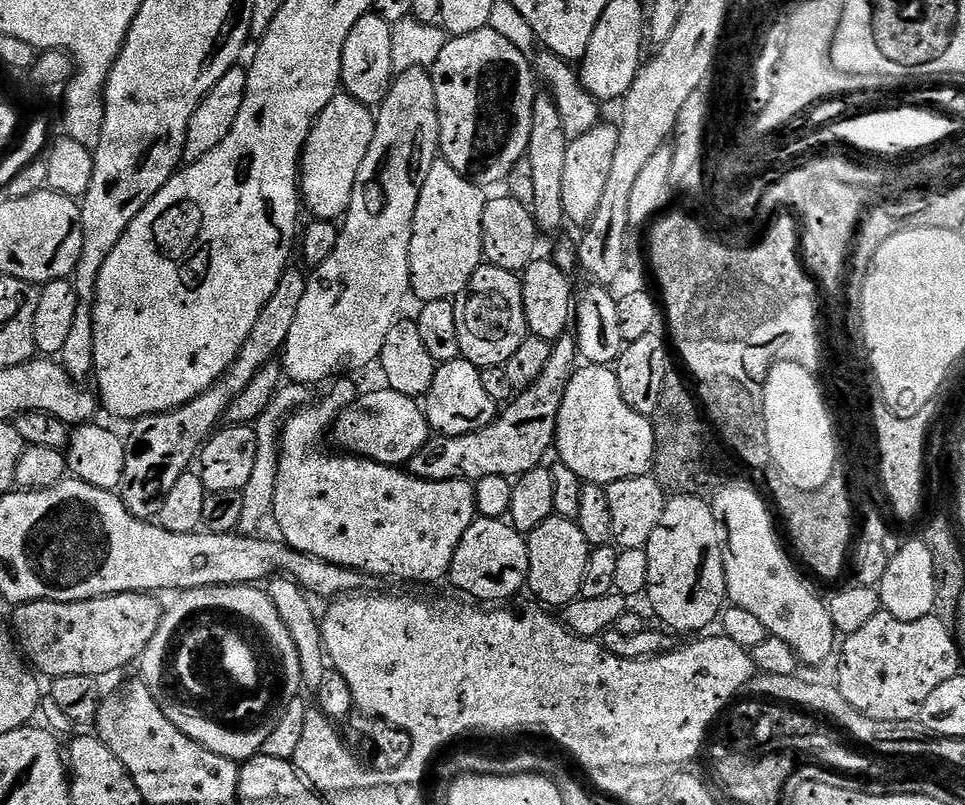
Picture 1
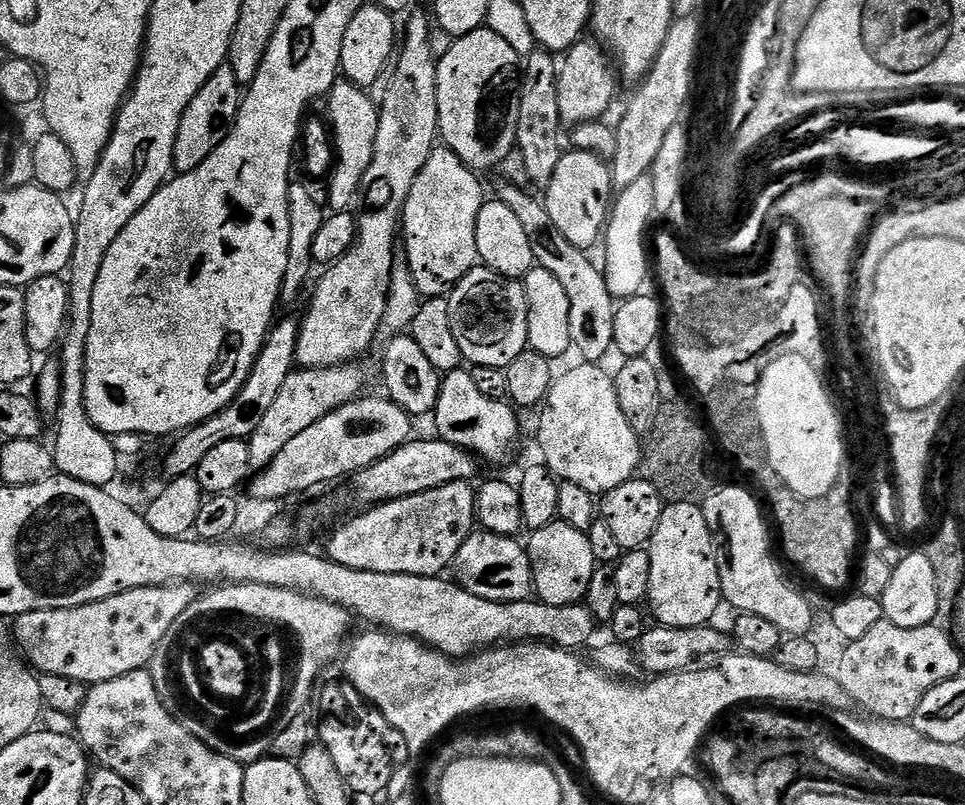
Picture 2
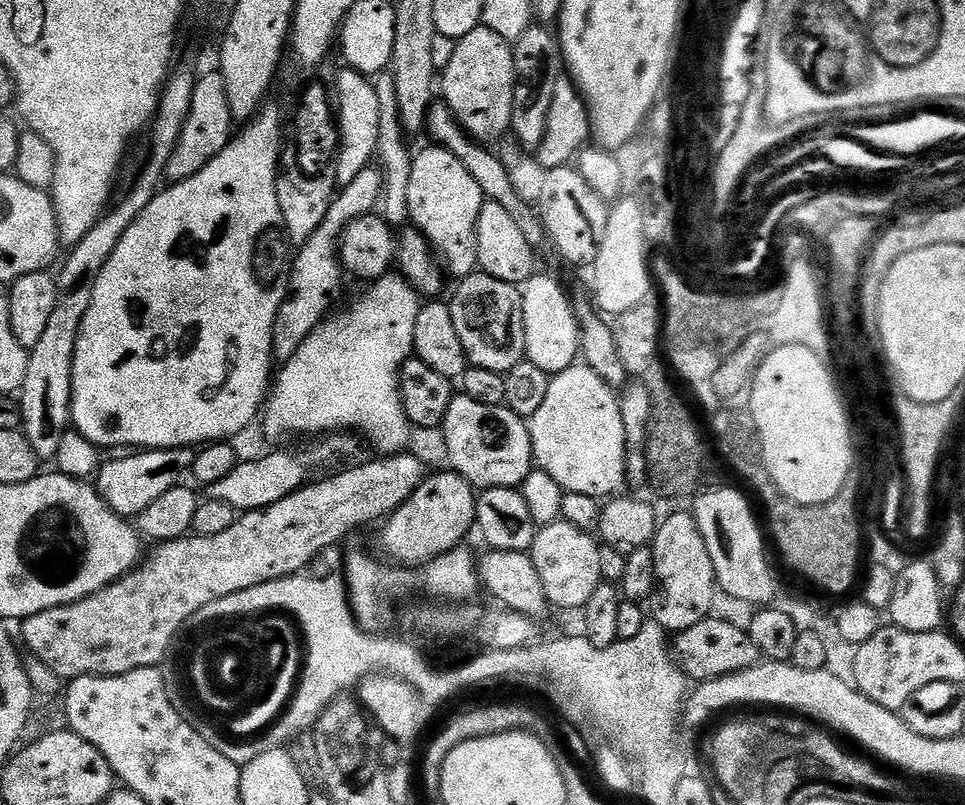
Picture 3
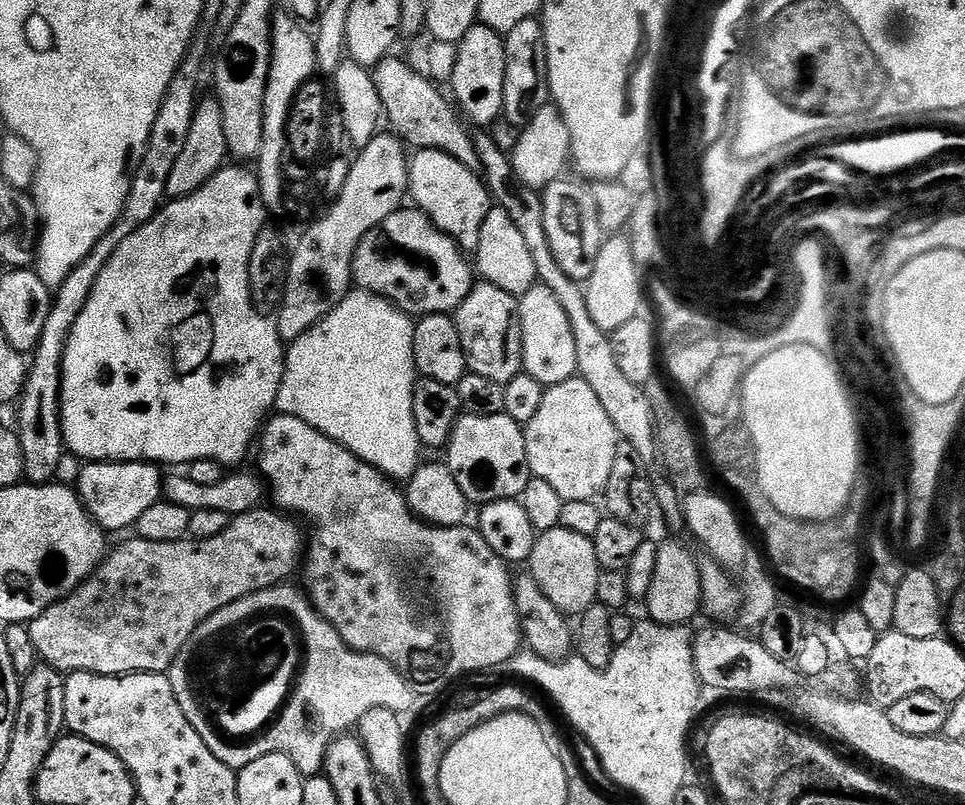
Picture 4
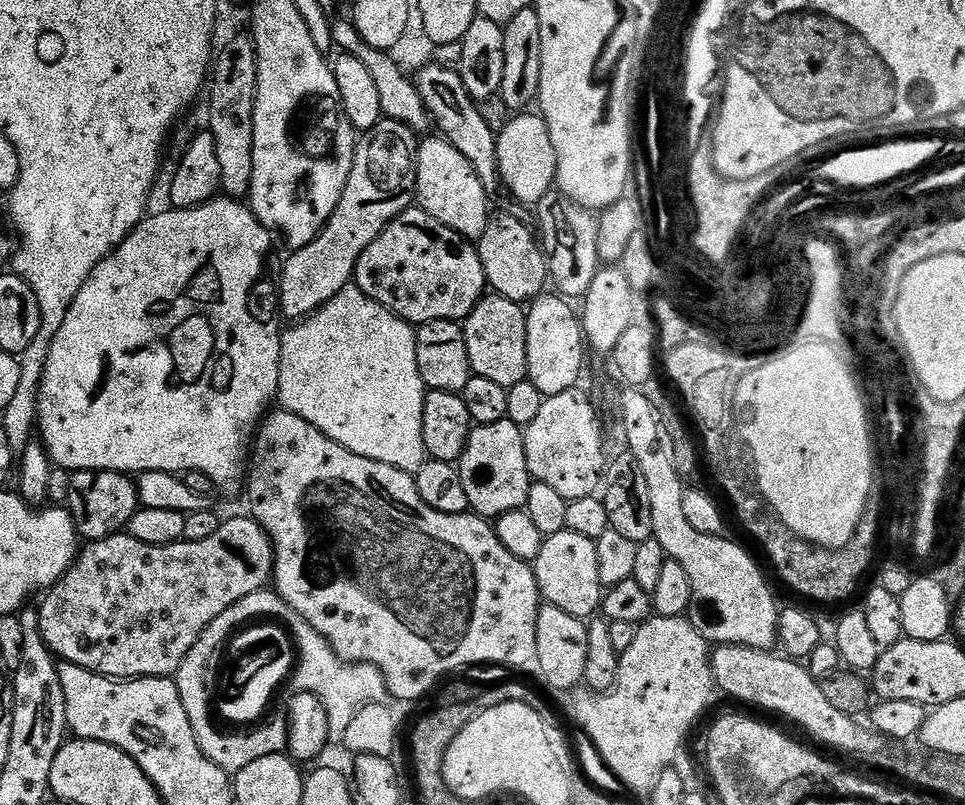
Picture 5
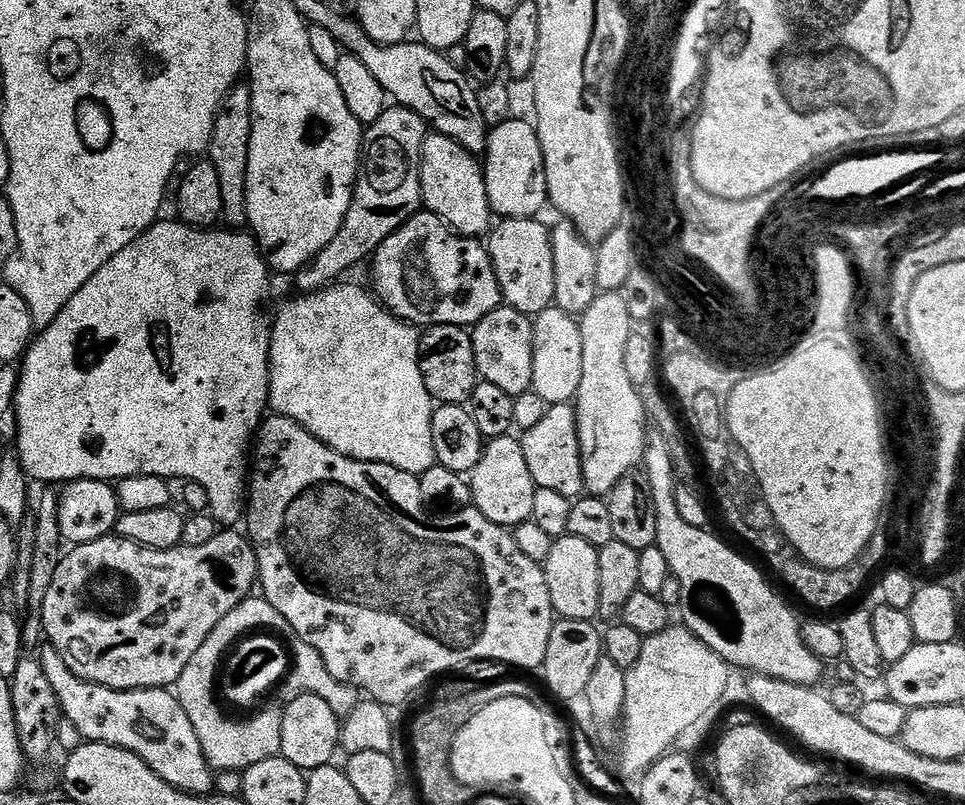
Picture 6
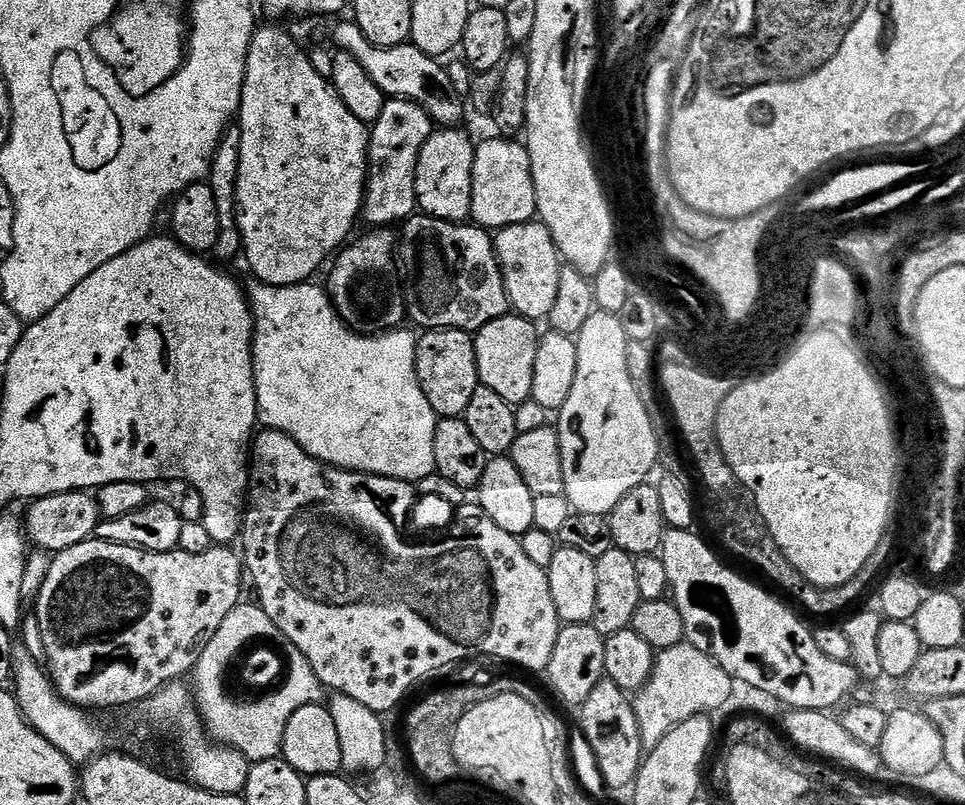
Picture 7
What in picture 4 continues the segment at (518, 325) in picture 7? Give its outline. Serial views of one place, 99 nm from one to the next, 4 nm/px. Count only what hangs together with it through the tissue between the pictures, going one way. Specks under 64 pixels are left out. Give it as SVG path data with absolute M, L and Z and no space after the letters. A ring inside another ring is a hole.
M476 282L454 313L458 326L458 338L462 338L462 350L468 359L468 371L482 374L493 382L506 385L524 367L522 358L522 322L519 299L498 286Z

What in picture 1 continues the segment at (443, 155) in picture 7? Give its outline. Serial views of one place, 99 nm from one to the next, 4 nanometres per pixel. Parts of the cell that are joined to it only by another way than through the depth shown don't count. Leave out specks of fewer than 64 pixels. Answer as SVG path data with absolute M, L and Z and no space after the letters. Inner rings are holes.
M437 158L434 166L430 166L430 174L426 174L426 182L422 182L422 190L418 194L418 206L414 210L412 237L410 238L410 289L413 297L429 304L435 300L455 301L464 295L470 278L480 269L484 260L482 246L482 214L486 196L483 196L481 185L467 180L454 166L450 166L442 158Z

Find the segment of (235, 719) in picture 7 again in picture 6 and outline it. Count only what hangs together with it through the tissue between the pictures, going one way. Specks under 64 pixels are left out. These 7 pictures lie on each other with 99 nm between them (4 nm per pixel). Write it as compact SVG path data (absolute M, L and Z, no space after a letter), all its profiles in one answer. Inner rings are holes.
M253 594L238 606L234 606L234 610L230 610L230 614L226 614L226 618L222 618L222 622L214 626L214 630L210 630L210 638L206 638L206 642L202 642L194 658L190 658L186 670L182 670L182 678L178 678L174 686L178 702L182 702L182 710L186 710L190 723L194 726L194 734L198 734L198 742L202 742L202 754L208 765L217 773L242 774L257 762L266 762L266 758L280 755L283 703L272 704L269 708L262 709L257 716L250 717L249 720L231 720L216 705L216 696L212 693L215 688L216 691L218 688L218 673L224 663L221 657L224 644L228 644L228 640L233 640L233 637L239 636L240 632L244 632L244 628L254 627L273 627L274 630L290 633L290 638L293 639L291 649L294 652L294 662L286 680L287 683L292 683L296 690L318 694L318 698L324 699L329 704L330 710L334 710L334 714L341 718L348 716L356 709L358 703L357 689L335 680L330 675L330 670L326 670L326 662L322 662L318 650L302 642L302 638L298 638L298 634L292 632L292 627L286 622L286 618L282 618L282 614L278 614L278 610L274 610L274 606L270 606L270 602L265 600L263 595Z

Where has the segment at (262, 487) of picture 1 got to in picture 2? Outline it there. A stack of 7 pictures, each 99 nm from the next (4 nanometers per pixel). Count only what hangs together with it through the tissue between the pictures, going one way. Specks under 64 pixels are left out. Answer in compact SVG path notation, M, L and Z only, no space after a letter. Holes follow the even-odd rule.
M349 362L341 364L339 368L300 368L288 375L286 383L278 393L278 399L266 413L266 418L262 418L258 430L254 430L254 434L247 439L253 473L270 466L270 462L274 462L274 458L278 458L278 454L286 450L288 443L296 435L302 434L302 430L314 426L318 418L326 418L326 414L351 403L361 395L360 387L364 384L364 376L356 366Z

